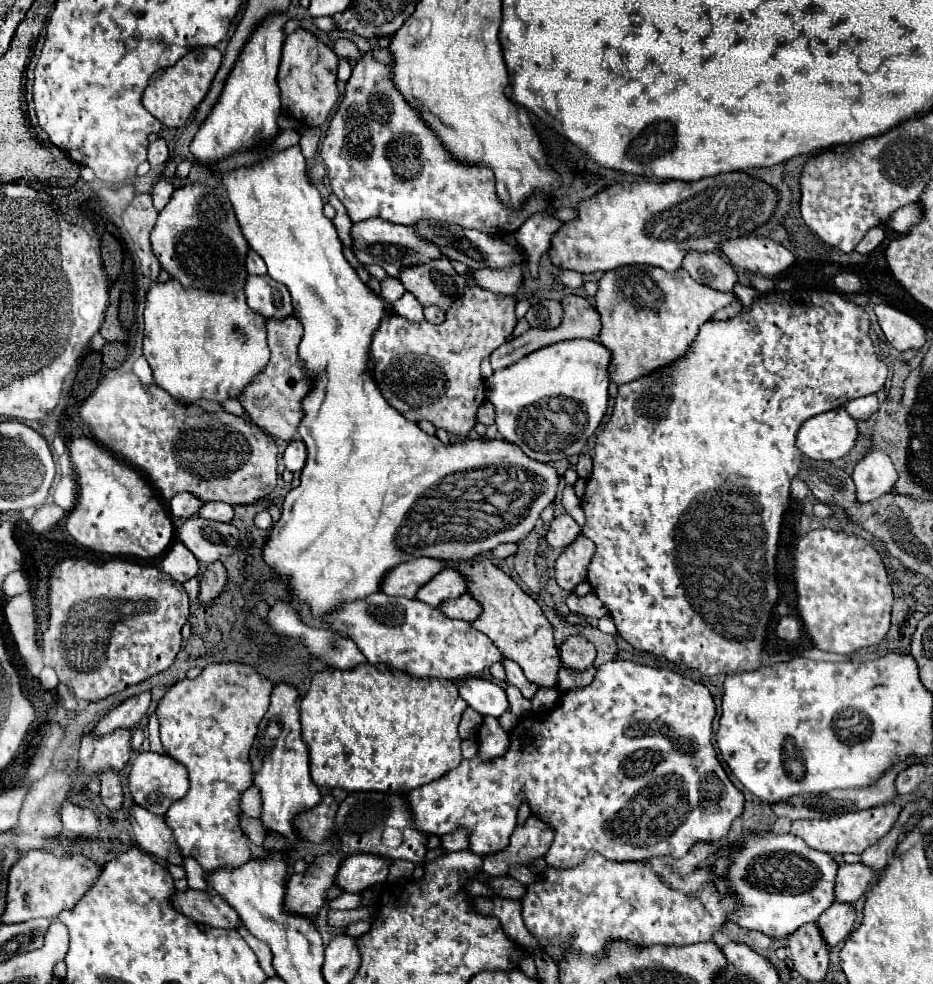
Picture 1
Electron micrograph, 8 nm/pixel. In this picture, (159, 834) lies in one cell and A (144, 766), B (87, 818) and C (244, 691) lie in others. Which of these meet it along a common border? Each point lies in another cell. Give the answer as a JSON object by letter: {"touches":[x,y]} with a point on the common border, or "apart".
{"A":{"touches":[148,810]},"B":"apart","C":{"touches":[173,836]}}

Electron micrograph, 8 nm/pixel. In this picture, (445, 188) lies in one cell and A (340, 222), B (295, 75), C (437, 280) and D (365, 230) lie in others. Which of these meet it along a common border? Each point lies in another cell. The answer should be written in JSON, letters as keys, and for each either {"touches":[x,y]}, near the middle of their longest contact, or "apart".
{"A":{"touches":[344,206]},"B":{"touches":[334,109]},"C":"apart","D":{"touches":[382,219]}}

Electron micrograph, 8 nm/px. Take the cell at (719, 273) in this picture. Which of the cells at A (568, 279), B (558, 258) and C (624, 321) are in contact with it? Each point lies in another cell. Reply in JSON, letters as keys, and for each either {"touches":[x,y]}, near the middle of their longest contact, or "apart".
{"A":"apart","B":{"touches":[695,250]},"C":{"touches":[703,284]}}

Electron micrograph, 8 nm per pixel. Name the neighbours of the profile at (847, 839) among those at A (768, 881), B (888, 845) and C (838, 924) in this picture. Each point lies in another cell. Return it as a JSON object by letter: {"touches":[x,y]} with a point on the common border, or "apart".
{"A":{"touches":[809,844]},"B":{"touches":[876,841]},"C":"apart"}

